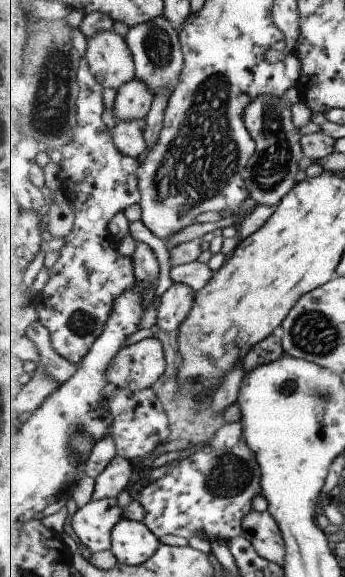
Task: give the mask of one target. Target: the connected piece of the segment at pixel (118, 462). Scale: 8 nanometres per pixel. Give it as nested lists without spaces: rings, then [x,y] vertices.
[[[117,455],[96,479],[96,491],[93,499],[117,498],[121,492],[127,490],[133,478],[132,462]]]

